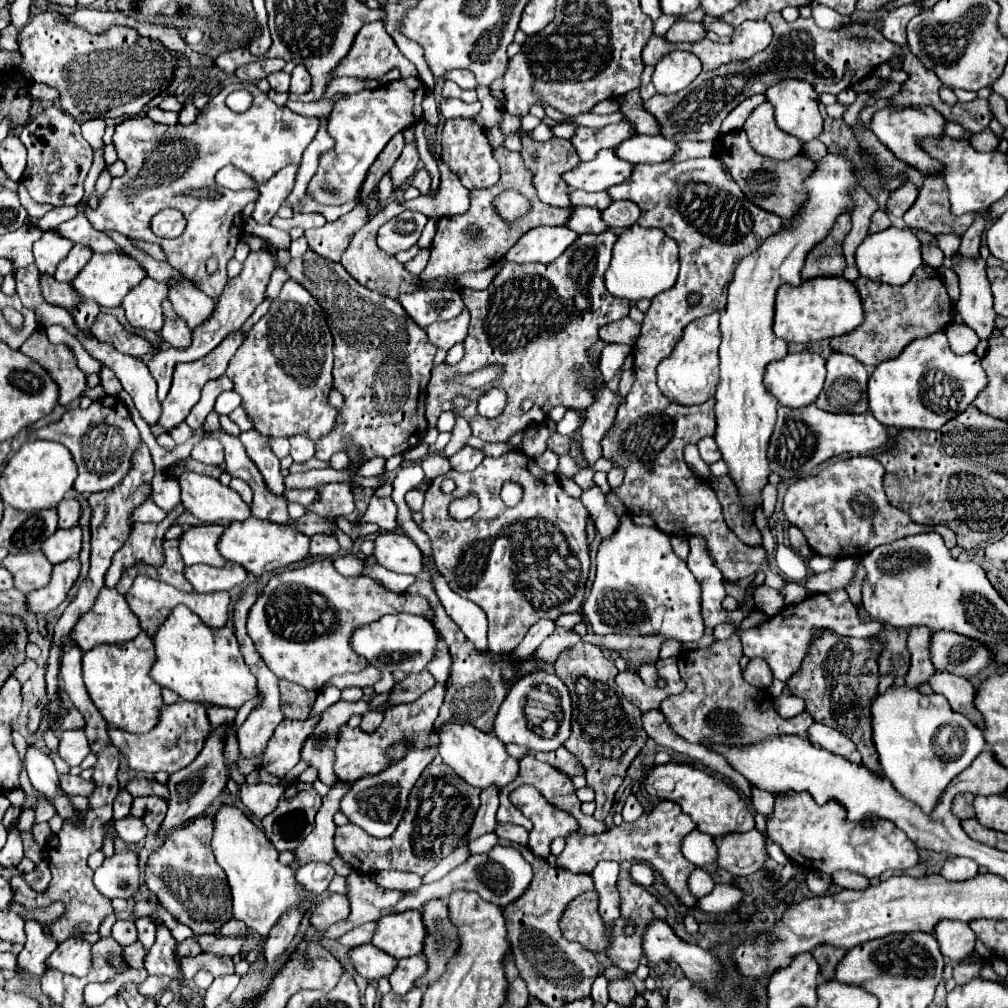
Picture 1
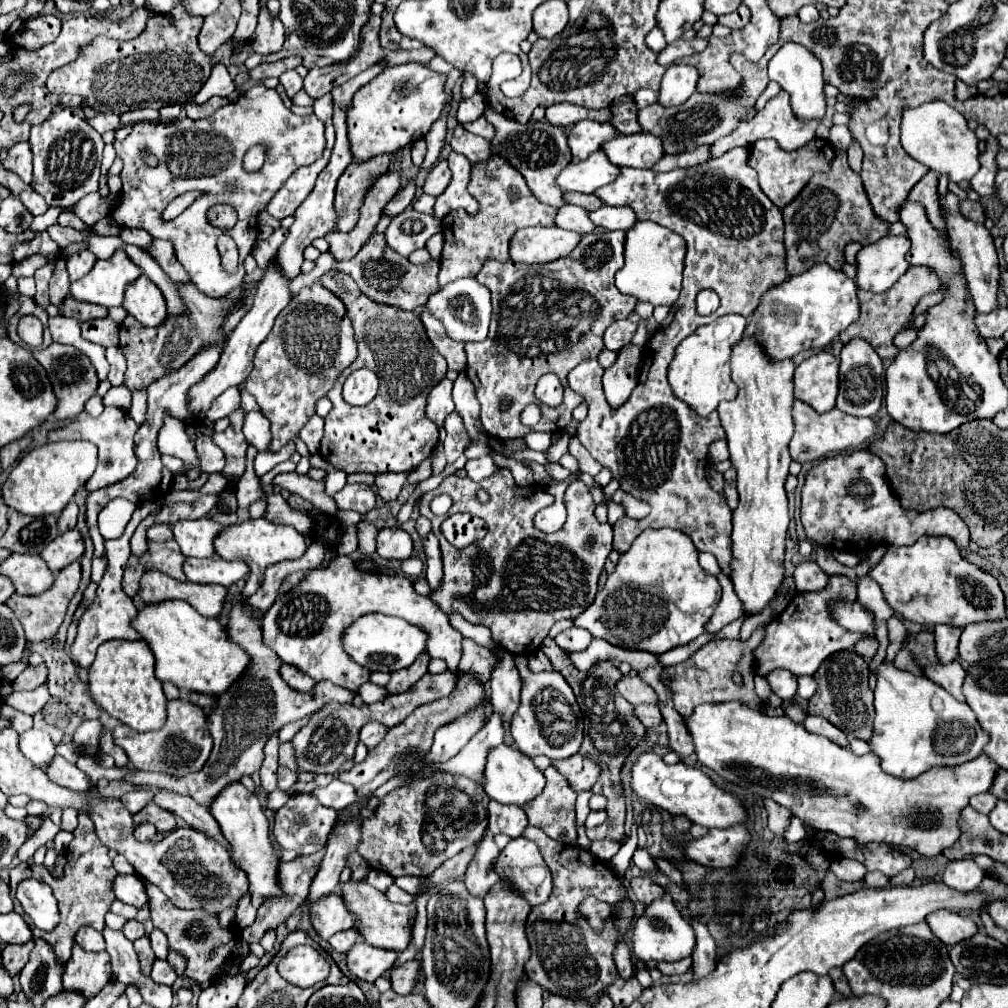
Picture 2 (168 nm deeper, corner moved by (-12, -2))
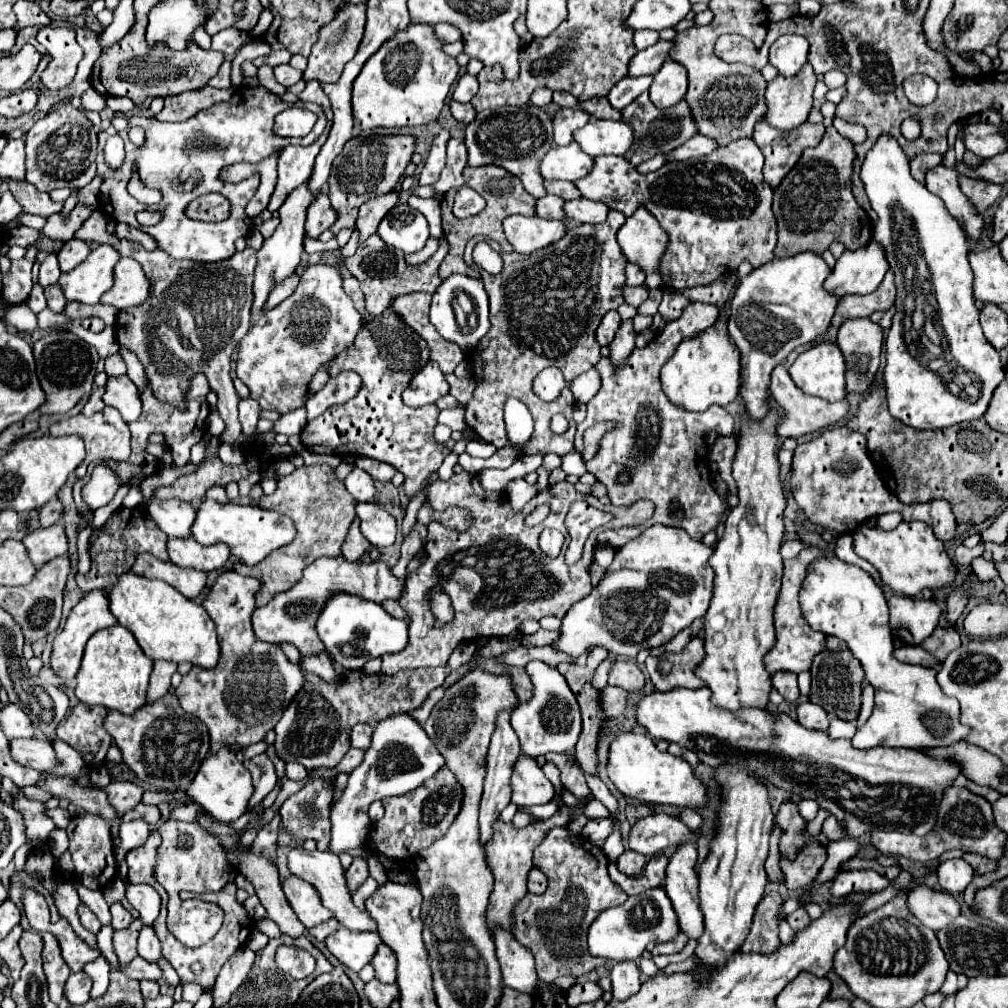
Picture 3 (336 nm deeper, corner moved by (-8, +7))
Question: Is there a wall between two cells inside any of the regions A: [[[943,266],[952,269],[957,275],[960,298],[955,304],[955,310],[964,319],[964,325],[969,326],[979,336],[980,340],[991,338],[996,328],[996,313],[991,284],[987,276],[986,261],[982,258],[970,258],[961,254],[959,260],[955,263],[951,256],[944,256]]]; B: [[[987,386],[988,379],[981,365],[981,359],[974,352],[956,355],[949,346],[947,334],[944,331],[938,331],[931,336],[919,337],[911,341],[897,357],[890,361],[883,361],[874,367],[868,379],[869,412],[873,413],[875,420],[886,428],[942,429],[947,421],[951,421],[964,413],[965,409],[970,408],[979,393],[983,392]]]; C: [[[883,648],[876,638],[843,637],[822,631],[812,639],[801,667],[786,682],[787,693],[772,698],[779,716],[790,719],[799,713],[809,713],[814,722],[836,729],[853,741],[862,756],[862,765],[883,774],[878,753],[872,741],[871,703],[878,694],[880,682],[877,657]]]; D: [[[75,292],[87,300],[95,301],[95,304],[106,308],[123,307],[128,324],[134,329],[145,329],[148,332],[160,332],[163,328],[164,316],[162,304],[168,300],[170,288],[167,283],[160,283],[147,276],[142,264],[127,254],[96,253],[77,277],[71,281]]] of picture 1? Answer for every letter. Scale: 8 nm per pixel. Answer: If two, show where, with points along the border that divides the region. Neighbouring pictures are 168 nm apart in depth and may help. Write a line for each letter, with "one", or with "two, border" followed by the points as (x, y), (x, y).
A: one
B: one
C: two, border (787, 693), (798, 696), (804, 702), (805, 711)
D: two, border (146, 276), (122, 298), (120, 305)

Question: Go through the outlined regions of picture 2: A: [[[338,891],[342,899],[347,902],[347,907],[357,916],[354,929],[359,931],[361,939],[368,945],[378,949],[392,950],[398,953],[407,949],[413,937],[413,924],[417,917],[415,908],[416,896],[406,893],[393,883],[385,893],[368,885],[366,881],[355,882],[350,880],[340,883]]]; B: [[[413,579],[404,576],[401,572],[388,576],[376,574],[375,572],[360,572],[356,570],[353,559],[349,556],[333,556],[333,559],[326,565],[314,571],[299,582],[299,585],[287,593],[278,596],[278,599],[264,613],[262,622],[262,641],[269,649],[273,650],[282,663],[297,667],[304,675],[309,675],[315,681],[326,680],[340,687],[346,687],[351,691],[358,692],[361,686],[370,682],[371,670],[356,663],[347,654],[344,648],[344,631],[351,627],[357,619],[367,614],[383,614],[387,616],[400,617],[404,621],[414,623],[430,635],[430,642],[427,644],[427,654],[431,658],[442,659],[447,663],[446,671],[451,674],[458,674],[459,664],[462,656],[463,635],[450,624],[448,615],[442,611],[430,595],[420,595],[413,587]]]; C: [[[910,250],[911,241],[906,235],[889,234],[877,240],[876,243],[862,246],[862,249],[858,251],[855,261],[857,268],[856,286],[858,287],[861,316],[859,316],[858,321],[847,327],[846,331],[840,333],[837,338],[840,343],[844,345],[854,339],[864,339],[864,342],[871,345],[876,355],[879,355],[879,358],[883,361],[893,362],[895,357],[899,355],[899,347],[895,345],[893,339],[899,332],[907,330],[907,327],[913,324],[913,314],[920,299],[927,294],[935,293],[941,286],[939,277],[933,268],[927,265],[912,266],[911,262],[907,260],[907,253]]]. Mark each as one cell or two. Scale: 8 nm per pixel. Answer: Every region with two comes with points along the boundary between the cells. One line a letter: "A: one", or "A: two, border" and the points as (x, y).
A: two, border (384, 893), (386, 898), (392, 902), (413, 903)
B: one
C: two, border (912, 266), (883, 292), (858, 289)

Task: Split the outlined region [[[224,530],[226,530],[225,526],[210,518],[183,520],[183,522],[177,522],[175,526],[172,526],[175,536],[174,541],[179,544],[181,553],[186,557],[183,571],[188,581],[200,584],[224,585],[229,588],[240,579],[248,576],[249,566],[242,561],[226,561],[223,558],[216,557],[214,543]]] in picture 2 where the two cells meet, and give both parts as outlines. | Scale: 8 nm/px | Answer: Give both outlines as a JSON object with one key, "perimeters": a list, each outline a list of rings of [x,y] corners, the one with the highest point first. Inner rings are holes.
{"perimeters":[[[[210,518],[183,520],[172,526],[174,541],[179,544],[183,556],[200,559],[216,557],[214,543],[224,530],[225,526]]],[[[186,557],[183,571],[192,583],[218,584],[229,588],[248,576],[249,566],[242,561],[226,561],[218,557]]]]}

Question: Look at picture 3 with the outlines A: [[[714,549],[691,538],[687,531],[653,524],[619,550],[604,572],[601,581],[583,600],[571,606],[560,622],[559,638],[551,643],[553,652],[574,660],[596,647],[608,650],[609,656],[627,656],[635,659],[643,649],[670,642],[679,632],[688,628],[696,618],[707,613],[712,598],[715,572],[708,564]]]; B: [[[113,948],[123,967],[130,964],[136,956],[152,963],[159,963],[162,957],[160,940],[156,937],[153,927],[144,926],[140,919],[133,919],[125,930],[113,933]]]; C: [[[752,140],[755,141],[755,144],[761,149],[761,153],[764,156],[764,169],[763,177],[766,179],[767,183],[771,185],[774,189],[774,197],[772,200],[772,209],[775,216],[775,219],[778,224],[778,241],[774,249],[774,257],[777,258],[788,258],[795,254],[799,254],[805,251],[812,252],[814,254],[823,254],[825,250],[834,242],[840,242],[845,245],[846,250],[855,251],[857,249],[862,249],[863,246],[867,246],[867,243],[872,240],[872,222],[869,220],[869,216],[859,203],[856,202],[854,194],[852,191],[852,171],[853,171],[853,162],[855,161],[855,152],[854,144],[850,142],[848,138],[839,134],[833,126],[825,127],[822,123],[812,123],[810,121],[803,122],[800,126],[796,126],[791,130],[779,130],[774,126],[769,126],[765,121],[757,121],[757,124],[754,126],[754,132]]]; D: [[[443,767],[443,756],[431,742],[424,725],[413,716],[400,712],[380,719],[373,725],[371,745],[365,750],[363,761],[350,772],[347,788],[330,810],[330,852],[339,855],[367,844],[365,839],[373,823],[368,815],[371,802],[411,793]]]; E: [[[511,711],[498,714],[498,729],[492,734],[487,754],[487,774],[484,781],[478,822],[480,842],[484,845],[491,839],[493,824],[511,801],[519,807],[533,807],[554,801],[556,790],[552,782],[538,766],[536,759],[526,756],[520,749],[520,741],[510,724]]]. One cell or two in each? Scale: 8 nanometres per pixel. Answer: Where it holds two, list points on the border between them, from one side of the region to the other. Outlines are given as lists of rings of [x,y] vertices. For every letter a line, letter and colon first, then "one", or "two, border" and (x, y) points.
A: one
B: two, border (143, 925), (137, 936), (138, 954)
C: two, border (826, 128), (817, 144), (809, 146), (798, 157), (798, 160), (782, 177), (775, 189)
D: one
E: two, border (521, 752), (511, 772), (510, 797), (512, 800)

